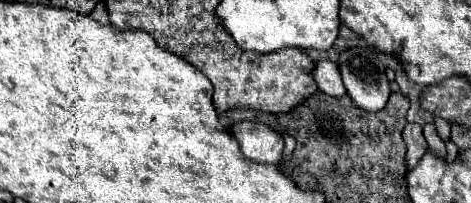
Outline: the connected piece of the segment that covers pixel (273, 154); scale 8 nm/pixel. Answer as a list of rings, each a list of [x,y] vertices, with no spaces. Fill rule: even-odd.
[[[238,122],[232,128],[232,136],[240,142],[246,158],[264,164],[280,164],[284,140],[270,126],[260,122]]]

